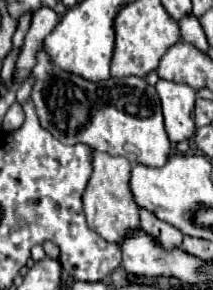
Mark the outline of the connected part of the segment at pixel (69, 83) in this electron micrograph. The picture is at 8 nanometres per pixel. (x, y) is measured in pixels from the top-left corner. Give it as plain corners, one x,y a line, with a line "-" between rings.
43,50
37,54
37,64
31,74
37,80
31,100
37,108
41,126
59,142
67,146
81,142
111,156
125,156
131,164
159,168
167,162
171,154
171,142
165,134
159,96
143,78
129,76
109,78
105,82
89,82
57,68

